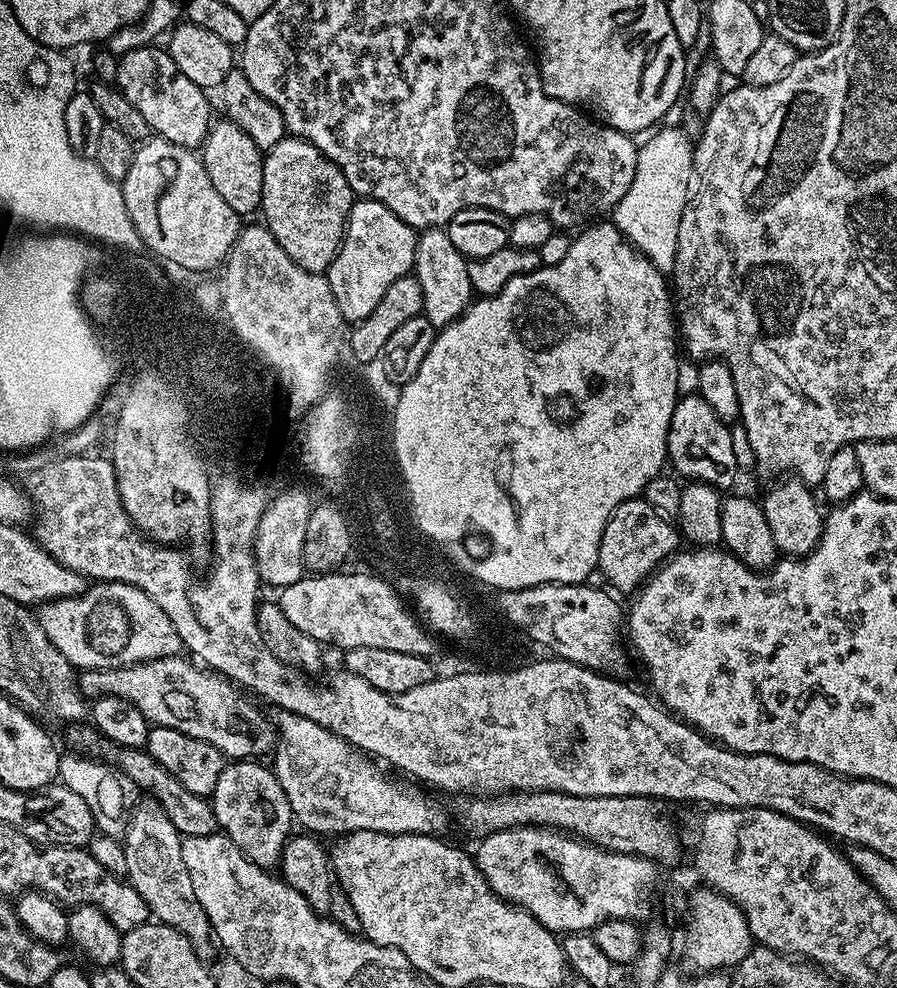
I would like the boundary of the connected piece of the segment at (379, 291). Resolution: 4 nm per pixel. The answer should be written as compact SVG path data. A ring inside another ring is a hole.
M353 199L340 249L326 273L334 302L338 302L338 310L345 321L366 318L366 314L378 306L387 288L413 271L417 235L417 229L402 222L402 218L382 202Z

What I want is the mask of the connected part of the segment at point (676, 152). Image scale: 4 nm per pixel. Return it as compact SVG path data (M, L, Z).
M664 128L653 131L645 144L639 145L636 154L636 169L634 182L630 182L630 190L622 194L616 207L610 213L611 223L615 224L628 243L643 254L658 271L668 274L674 266L674 254L678 250L678 222L682 222L682 210L686 210L688 187L692 177L692 150L693 141L680 128Z

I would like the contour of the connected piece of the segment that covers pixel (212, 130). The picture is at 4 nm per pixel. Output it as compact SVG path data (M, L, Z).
M220 118L208 129L208 136L202 145L202 159L206 174L210 174L210 182L214 182L214 190L222 197L241 218L247 212L256 212L262 202L262 170L265 153L241 128L227 118Z

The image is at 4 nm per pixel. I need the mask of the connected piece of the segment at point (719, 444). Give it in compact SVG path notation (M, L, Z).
M698 394L680 396L674 406L672 425L668 431L668 460L688 482L713 484L721 490L735 482L738 471L734 460L731 427L723 424Z

